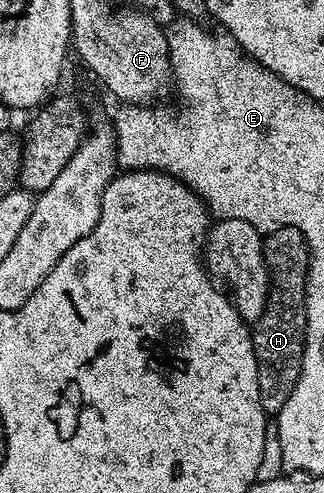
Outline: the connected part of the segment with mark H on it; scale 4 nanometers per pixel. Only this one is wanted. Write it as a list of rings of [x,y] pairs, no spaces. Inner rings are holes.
[[[278,227],[264,237],[264,262],[268,268],[268,302],[264,314],[251,326],[254,355],[258,359],[258,391],[265,414],[280,412],[298,383],[306,331],[308,240],[298,227]]]

